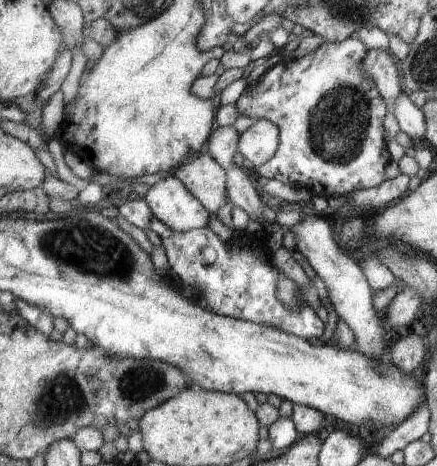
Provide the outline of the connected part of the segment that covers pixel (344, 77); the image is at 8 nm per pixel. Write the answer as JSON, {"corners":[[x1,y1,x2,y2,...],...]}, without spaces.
{"corners":[[352,36,336,43,325,41,315,52,298,59,283,59,269,68,257,80,254,89,245,90,238,98,240,115,265,119,278,126,276,153,254,170,260,179,275,178,281,183,297,184,307,188,311,195,325,199,376,187,383,182,385,164,391,160,383,136,386,129,383,128,383,116,388,112,374,81,362,73,361,63,368,53,366,43]]}

